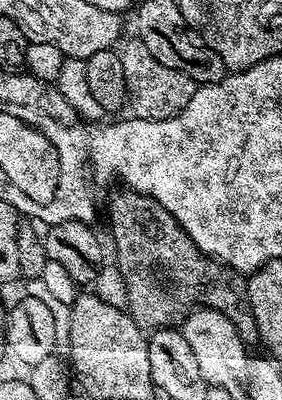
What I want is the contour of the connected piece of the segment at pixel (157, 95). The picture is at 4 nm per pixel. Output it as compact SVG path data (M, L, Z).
M136 37L127 39L120 44L119 54L123 63L123 77L127 81L128 110L133 110L130 112L136 118L151 121L163 121L181 115L183 109L187 109L187 101L195 97L199 86L197 80L179 69L170 69L168 65L155 61L155 56L147 50L147 45L143 45L141 39Z

